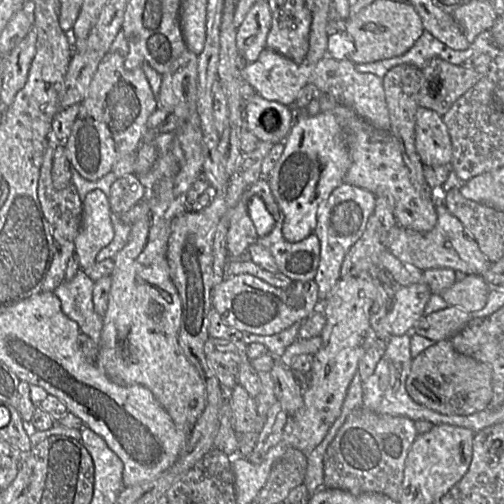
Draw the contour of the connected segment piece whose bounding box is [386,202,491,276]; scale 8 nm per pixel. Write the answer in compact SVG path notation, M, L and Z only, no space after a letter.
M436 202L436 211L437 221L428 232L415 231L398 224L393 226L387 237L386 249L404 264L422 271L433 268L451 268L464 275L483 276L491 262L481 252L476 241L442 202Z

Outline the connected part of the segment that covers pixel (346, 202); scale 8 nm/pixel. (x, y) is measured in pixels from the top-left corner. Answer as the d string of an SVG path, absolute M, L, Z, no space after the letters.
M343 182L318 207L314 230L320 240L320 262L314 281L319 287L319 298L325 300L341 278L341 266L350 248L363 235L367 222L374 212L376 196L364 188Z

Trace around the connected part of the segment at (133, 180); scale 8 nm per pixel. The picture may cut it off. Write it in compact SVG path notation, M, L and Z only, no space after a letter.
M132 173L120 176L109 191L110 208L114 214L120 215L142 201L146 194L147 190L137 175Z

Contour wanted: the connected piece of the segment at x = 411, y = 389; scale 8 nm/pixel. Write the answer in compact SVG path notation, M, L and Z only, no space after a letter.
M441 340L414 357L406 389L418 404L444 415L472 415L486 409L493 397L488 364L457 352L450 340Z

